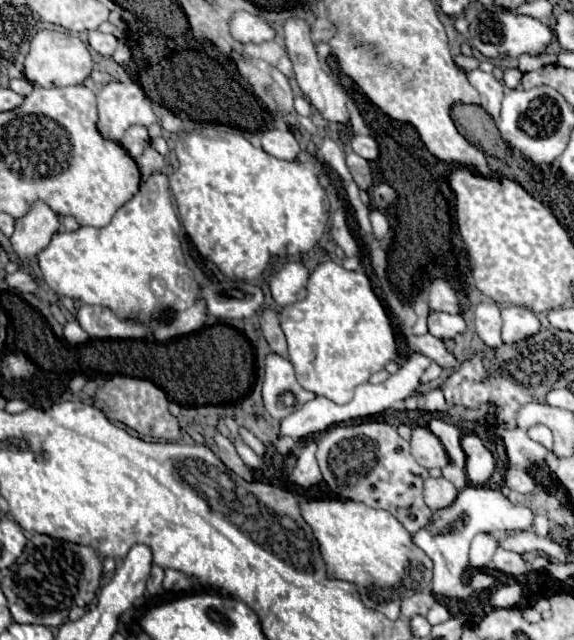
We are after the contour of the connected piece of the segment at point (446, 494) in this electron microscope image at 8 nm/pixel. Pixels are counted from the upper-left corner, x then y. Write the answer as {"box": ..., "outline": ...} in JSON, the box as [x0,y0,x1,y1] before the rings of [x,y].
{"box":[425,479,457,511],"outline":[[[427,479],[425,481],[425,503],[437,511],[437,509],[445,509],[449,505],[453,505],[453,501],[457,499],[457,489],[447,481],[447,479]]]}

